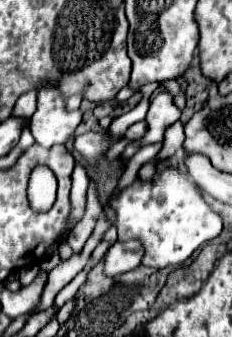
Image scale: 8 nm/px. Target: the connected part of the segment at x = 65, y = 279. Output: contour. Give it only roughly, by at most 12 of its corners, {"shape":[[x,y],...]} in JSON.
{"shape":[[97,223],[81,253],[51,269],[41,305],[51,307],[55,295],[85,267],[95,245],[111,227]]}

